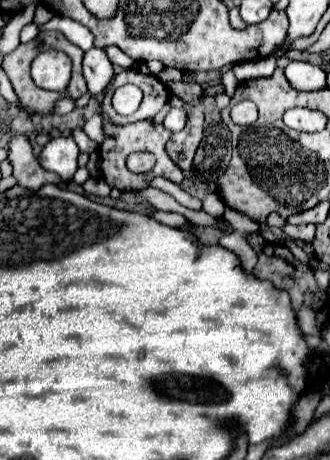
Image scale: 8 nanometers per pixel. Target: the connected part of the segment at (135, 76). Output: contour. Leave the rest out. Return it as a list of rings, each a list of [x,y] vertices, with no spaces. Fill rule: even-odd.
[[[126,69],[126,71],[118,73],[118,75],[112,79],[112,83],[108,85],[108,91],[106,91],[104,101],[102,101],[102,111],[108,113],[110,119],[150,119],[150,117],[156,115],[158,109],[164,107],[164,103],[166,103],[168,99],[170,99],[170,91],[168,91],[168,87],[166,87],[164,83],[160,83],[158,77],[154,77],[154,75],[144,75],[144,73],[140,73],[138,69]],[[126,83],[134,83],[134,85],[138,85],[138,87],[144,91],[144,99],[142,99],[138,111],[136,111],[134,115],[130,115],[130,117],[118,115],[118,113],[114,111],[114,107],[112,107],[112,95],[114,95],[114,91],[116,91],[118,87],[126,85]]]

